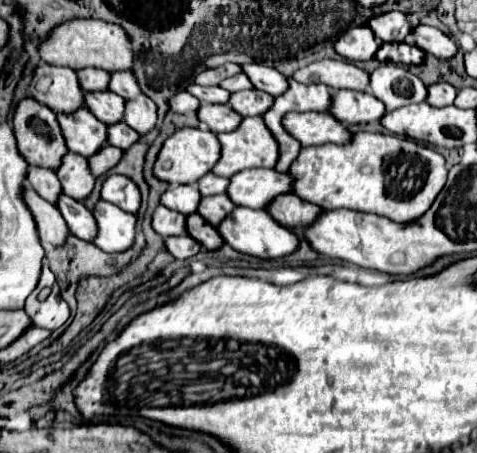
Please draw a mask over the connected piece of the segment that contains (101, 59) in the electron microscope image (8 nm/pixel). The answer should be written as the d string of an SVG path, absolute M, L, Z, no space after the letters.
M75 18L75 20L67 20L67 22L55 26L47 34L47 38L39 44L39 56L47 64L67 66L73 70L87 68L87 66L101 68L107 72L131 70L133 62L135 62L135 50L131 48L129 36L123 32L123 28L117 24L109 24L103 20L91 20L91 18L89 20Z

